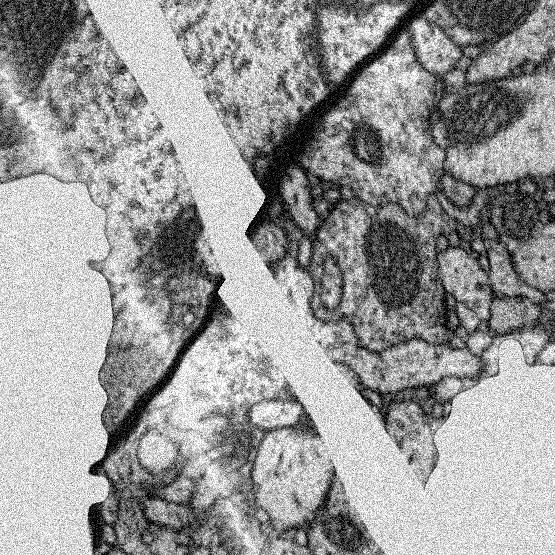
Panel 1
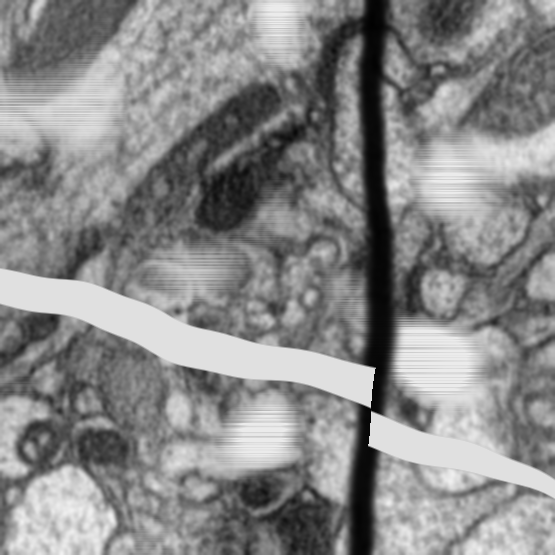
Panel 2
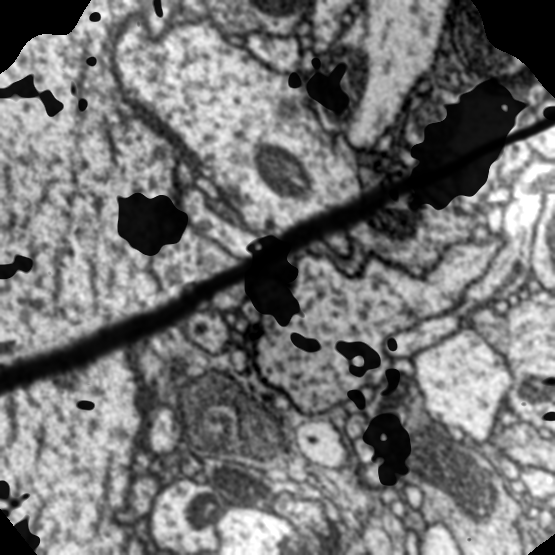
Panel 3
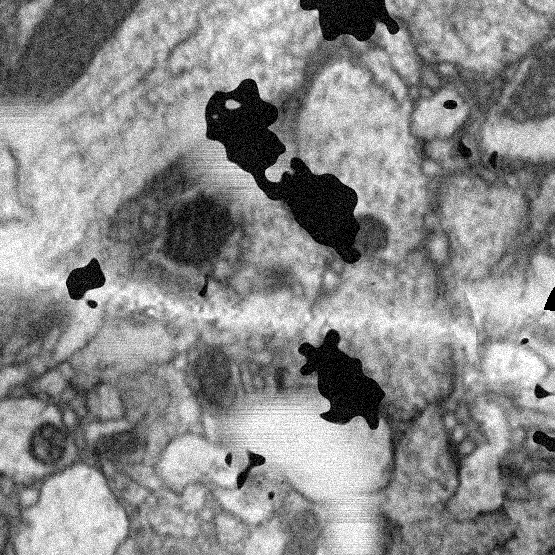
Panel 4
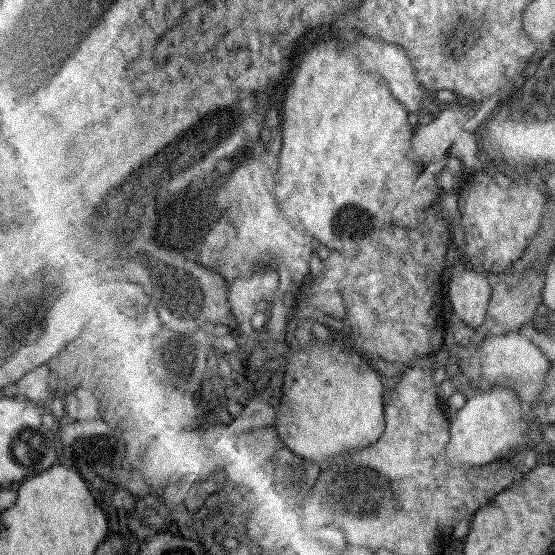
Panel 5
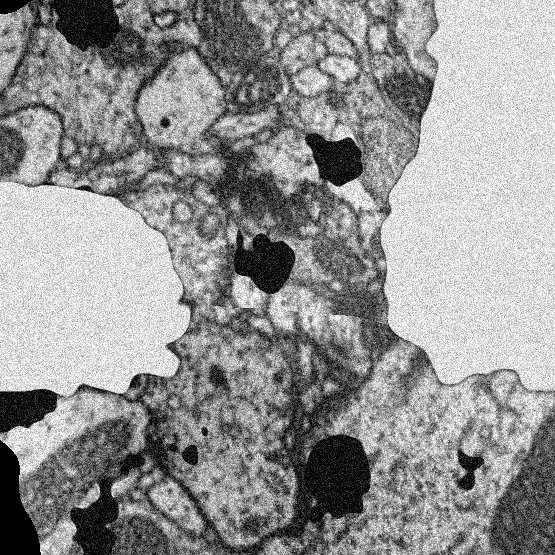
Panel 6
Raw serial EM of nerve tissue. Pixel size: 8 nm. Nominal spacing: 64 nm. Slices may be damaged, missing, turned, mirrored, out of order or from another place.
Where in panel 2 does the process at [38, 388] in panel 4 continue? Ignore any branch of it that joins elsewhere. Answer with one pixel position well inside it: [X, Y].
[47, 379]

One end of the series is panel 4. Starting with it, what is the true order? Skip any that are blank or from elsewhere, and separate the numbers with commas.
4, 5, 2, 6, 1, 3

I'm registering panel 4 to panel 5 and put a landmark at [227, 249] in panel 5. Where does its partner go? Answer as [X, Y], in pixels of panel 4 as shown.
[241, 261]

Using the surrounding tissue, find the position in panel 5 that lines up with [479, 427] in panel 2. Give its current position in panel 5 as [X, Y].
[501, 424]

